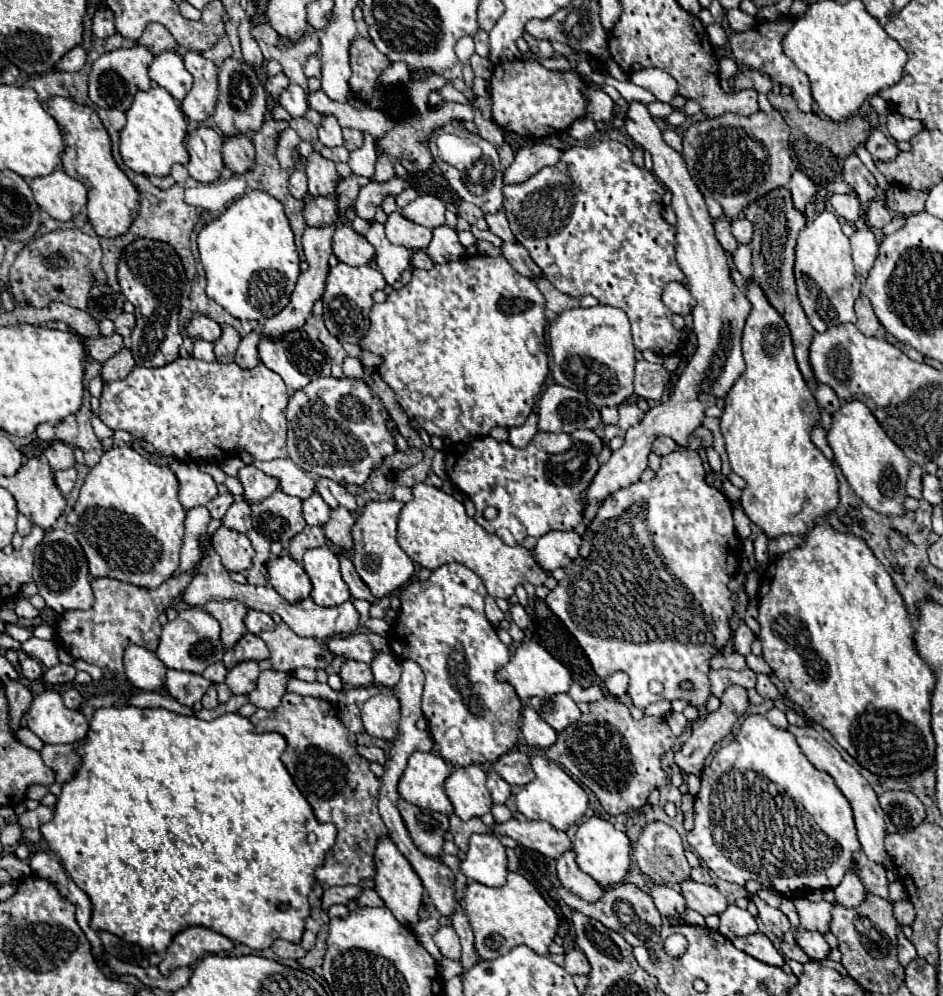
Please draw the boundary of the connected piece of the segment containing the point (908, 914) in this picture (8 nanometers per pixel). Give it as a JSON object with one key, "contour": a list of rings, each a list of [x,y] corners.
{"contour":[[[900,899],[894,903],[894,917],[898,919],[900,925],[910,925],[916,917],[916,911],[908,899]]]}

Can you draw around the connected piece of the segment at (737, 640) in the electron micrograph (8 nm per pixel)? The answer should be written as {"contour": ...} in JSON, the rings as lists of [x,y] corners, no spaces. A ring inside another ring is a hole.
{"contour":[[[738,619],[738,623],[734,623],[734,635],[732,635],[732,643],[734,643],[736,653],[748,655],[748,653],[750,653],[750,643],[752,643],[752,639],[754,639],[754,635],[752,635],[752,631],[748,629],[748,625],[746,625],[742,619]]]}

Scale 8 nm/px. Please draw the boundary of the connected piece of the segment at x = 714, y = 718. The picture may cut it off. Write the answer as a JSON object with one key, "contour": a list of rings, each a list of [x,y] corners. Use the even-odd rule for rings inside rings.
{"contour":[[[730,685],[730,687],[724,691],[724,695],[720,697],[720,707],[718,707],[714,713],[706,713],[706,715],[702,717],[702,723],[698,725],[698,729],[694,729],[692,735],[690,735],[690,739],[680,747],[680,751],[674,753],[672,763],[674,763],[682,773],[700,775],[700,771],[702,771],[702,767],[704,767],[704,761],[706,761],[706,757],[710,755],[712,747],[730,733],[732,725],[734,725],[736,719],[746,711],[746,707],[748,707],[746,689],[744,689],[744,687],[738,687],[738,685]]]}

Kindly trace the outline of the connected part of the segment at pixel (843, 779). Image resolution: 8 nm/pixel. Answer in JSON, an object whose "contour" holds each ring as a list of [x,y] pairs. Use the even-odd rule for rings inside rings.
{"contour":[[[790,725],[788,731],[796,737],[802,753],[808,757],[808,761],[820,769],[820,771],[826,771],[836,787],[844,793],[844,797],[850,801],[852,805],[852,811],[854,811],[854,823],[856,823],[856,831],[858,831],[858,839],[860,839],[860,845],[862,845],[862,851],[866,853],[868,859],[876,861],[876,863],[882,863],[886,869],[892,869],[892,861],[888,859],[886,855],[886,849],[884,849],[884,837],[886,837],[886,823],[884,823],[884,811],[880,809],[880,803],[878,803],[878,797],[874,793],[874,789],[870,787],[870,783],[852,767],[848,765],[842,755],[812,727],[796,727],[796,725]]]}

